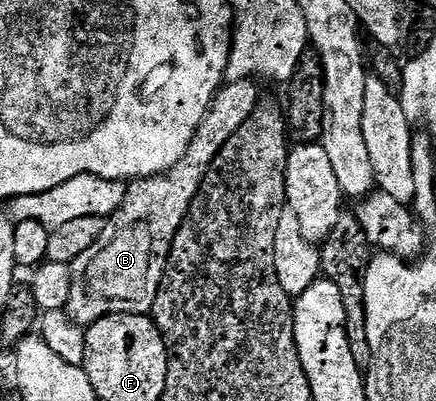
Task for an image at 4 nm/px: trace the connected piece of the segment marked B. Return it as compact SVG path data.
M227 81L214 98L210 111L200 124L188 152L179 160L171 170L165 174L155 174L153 178L139 178L129 183L124 200L115 214L106 219L104 232L100 232L100 240L88 248L88 252L80 252L75 262L69 263L70 268L70 295L64 310L71 322L82 328L89 328L96 320L111 314L111 308L125 308L131 314L149 315L154 308L154 301L158 289L162 287L162 277L166 275L166 261L170 255L170 246L174 243L176 232L182 227L182 222L194 203L194 197L202 186L204 176L216 160L220 148L232 140L232 136L252 116L252 112L260 105L258 90L253 81L244 82Z

